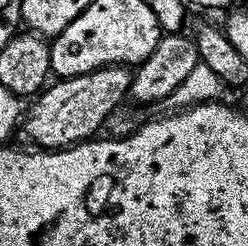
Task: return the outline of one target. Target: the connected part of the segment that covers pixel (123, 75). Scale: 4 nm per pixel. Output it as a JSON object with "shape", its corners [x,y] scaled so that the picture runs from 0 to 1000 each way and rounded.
{"shape":[[[452,260],[440,276],[399,276],[375,293],[347,301],[315,301],[310,309],[266,309],[230,321],[222,333],[198,337],[141,394],[145,427],[117,435],[101,451],[93,488],[81,492],[73,553],[101,569],[101,589],[125,593],[145,610],[238,610],[250,602],[282,602],[327,585],[339,569],[375,565],[415,524],[419,500],[435,467],[460,459],[488,435],[484,423],[520,386],[532,354],[528,272],[492,260]]]}

